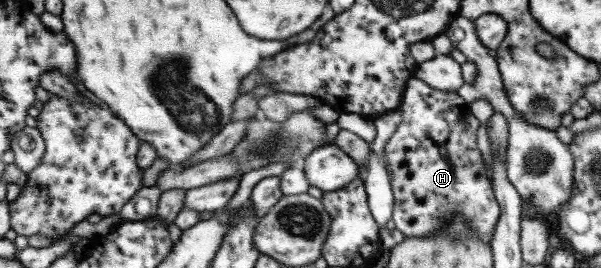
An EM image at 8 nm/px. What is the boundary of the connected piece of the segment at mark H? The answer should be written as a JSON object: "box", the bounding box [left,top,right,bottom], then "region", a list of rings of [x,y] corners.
{"box":[384,77,499,243],"region":[[[416,77],[410,80],[406,92],[403,94],[402,101],[402,106],[399,110],[403,111],[403,120],[399,124],[399,130],[395,132],[393,138],[387,144],[386,154],[384,154],[384,161],[388,164],[387,170],[389,170],[392,190],[395,196],[394,215],[392,216],[392,220],[395,222],[394,225],[405,238],[426,237],[427,235],[438,233],[455,215],[461,215],[470,224],[470,231],[475,233],[482,241],[489,243],[499,216],[499,207],[494,199],[490,182],[486,178],[485,165],[475,143],[475,132],[477,132],[479,122],[470,114],[468,105],[465,104],[454,89],[429,87],[422,79],[417,79]]]}

